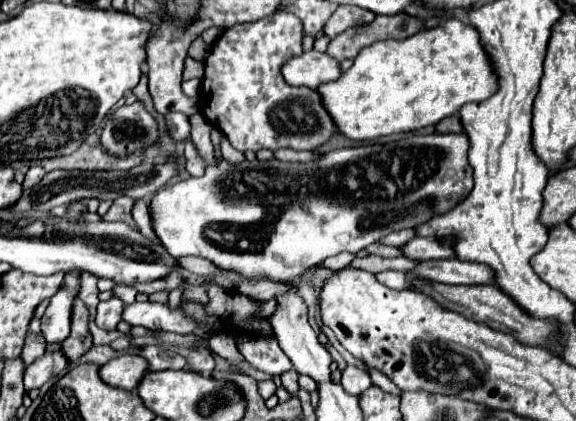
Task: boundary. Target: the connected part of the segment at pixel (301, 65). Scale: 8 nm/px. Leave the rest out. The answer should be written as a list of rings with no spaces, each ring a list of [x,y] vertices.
[[[308,51],[286,61],[280,73],[288,85],[304,85],[316,89],[320,83],[334,81],[340,75],[340,67],[338,61],[334,61],[326,53]]]

